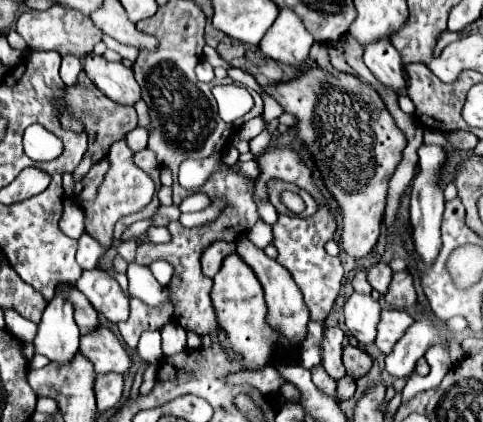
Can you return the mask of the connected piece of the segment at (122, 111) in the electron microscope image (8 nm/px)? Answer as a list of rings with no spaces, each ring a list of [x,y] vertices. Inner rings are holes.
[[[81,71],[77,85],[67,87],[63,101],[65,101],[63,105],[69,107],[69,109],[83,121],[85,131],[87,131],[87,135],[89,135],[89,149],[87,149],[85,157],[81,159],[79,167],[73,171],[73,179],[75,179],[75,181],[81,181],[81,179],[87,175],[87,171],[109,153],[111,143],[119,141],[123,135],[127,135],[129,131],[133,131],[133,129],[137,127],[137,113],[135,113],[133,107],[117,105],[115,101],[111,101],[109,97],[105,97],[105,95],[93,85],[93,81],[87,77],[85,71]]]

